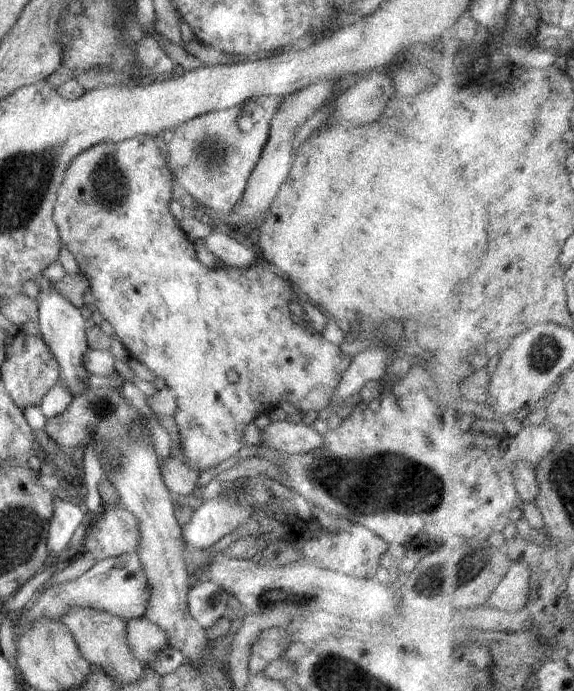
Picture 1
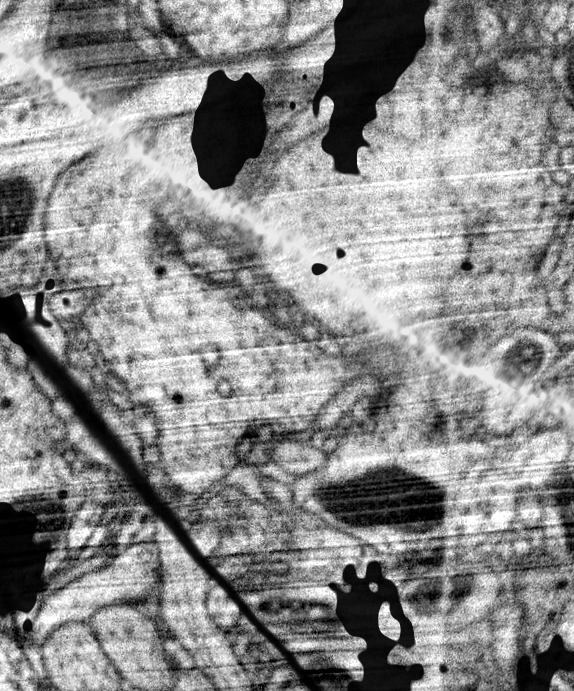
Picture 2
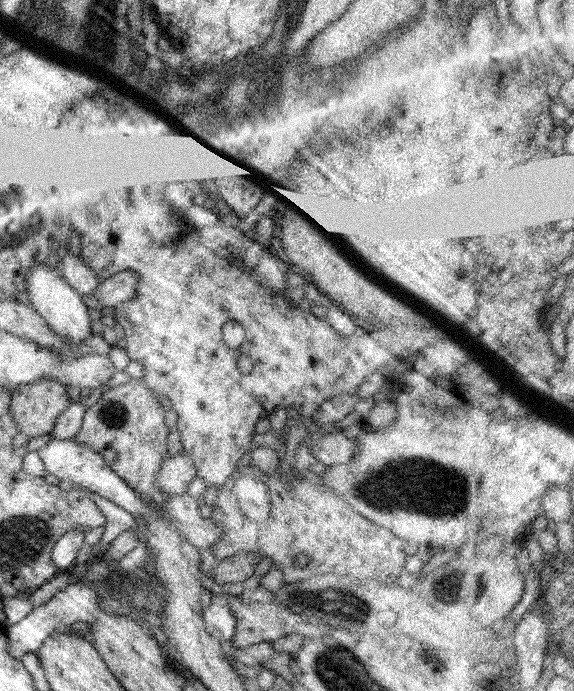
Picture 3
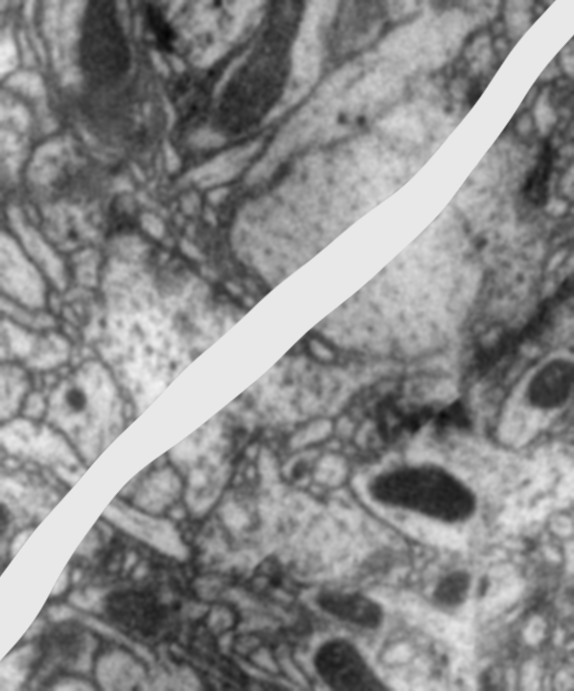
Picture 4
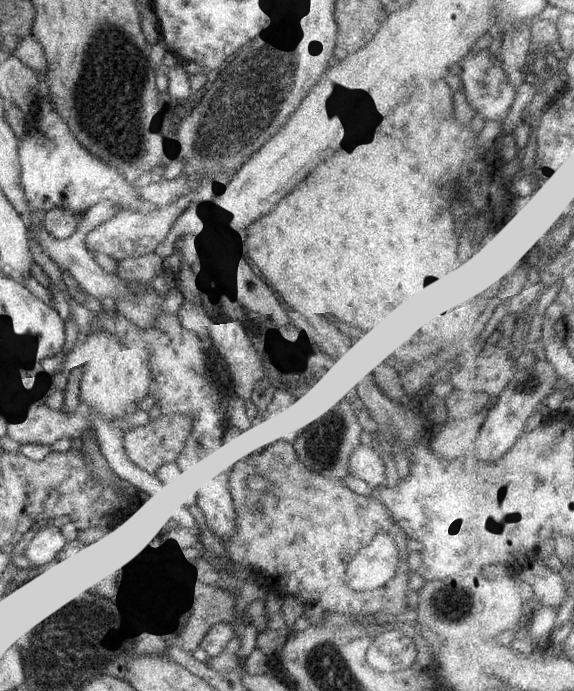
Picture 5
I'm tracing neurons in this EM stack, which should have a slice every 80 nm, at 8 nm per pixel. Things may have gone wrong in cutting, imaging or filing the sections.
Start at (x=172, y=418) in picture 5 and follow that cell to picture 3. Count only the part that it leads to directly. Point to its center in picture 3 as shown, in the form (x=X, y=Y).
(x=172, y=478)

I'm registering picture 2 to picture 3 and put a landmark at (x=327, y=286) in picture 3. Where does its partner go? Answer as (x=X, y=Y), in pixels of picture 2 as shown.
(x=304, y=306)

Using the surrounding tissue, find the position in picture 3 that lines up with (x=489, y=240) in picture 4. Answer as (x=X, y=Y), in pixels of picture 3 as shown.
(x=483, y=260)

